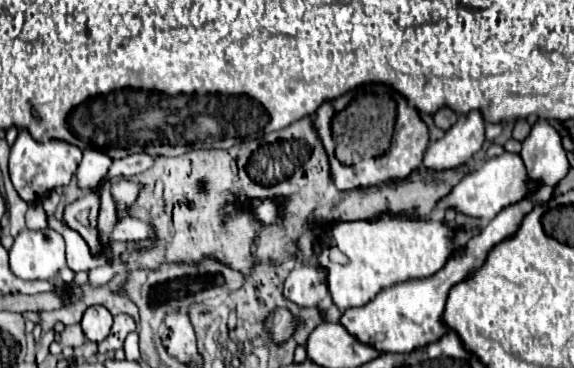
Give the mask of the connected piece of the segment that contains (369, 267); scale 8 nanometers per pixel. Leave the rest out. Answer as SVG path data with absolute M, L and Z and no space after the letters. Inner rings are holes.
M382 214L378 220L358 220L336 224L322 236L318 264L328 270L328 288L340 310L364 306L380 290L406 282L410 278L426 278L438 272L454 250L454 234L450 226L436 220L412 220L410 216ZM336 234L336 248L330 248Z

